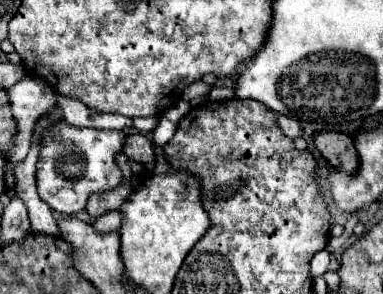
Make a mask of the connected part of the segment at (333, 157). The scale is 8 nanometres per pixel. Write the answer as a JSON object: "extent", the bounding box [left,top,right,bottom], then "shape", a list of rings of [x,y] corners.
{"extent":[314,131,360,173],"shape":[[[324,131],[314,137],[314,145],[334,169],[342,173],[358,171],[360,161],[358,161],[358,151],[354,147],[352,137],[338,133],[338,131],[332,131],[332,133]]]}

